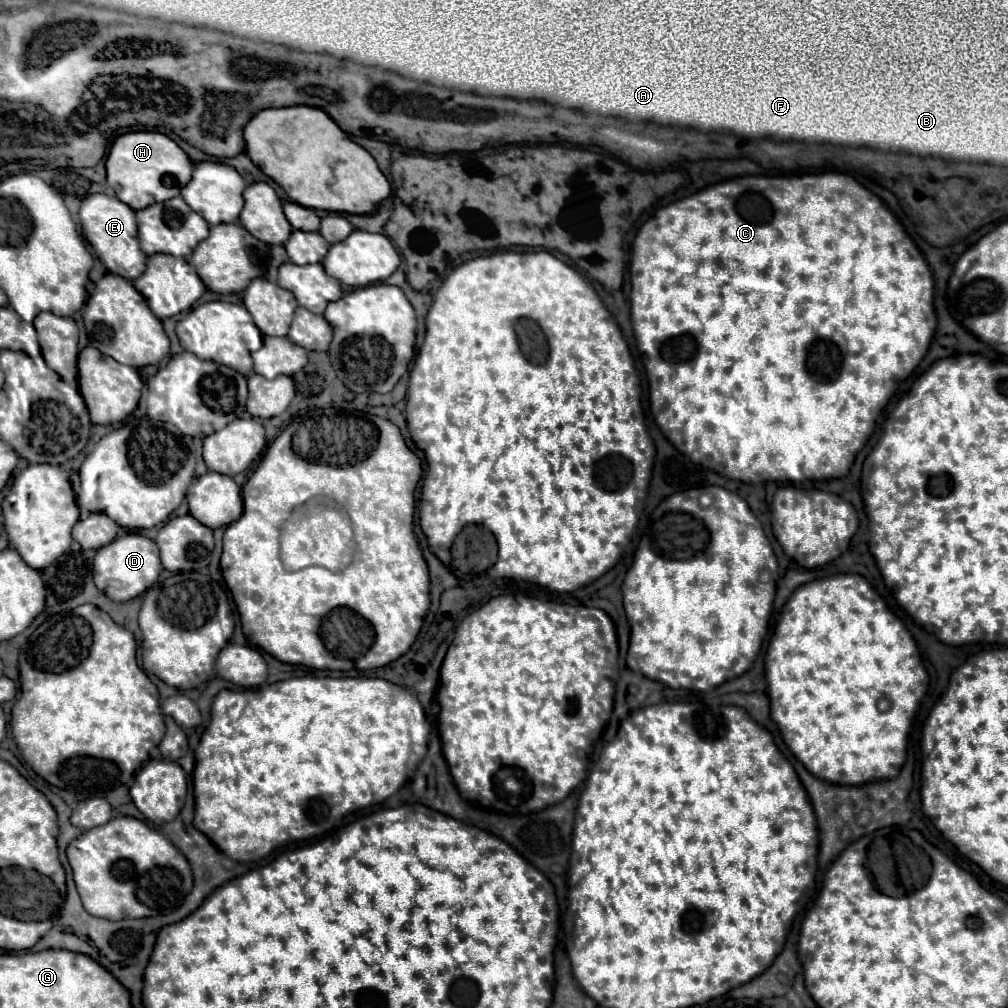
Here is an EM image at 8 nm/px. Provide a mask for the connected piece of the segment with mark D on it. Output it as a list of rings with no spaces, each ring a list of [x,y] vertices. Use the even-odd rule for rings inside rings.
[[[127,533],[123,537],[117,537],[111,545],[99,549],[93,559],[93,581],[113,601],[129,601],[141,595],[159,579],[159,573],[159,547],[155,545],[155,541],[139,533]]]

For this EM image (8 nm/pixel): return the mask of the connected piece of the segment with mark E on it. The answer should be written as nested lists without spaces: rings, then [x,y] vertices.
[[[95,193],[95,195],[89,195],[83,199],[79,219],[81,219],[81,227],[83,227],[87,241],[91,243],[97,257],[103,261],[103,265],[111,273],[133,281],[145,271],[147,255],[139,249],[135,211],[129,205],[123,205],[117,197],[111,197],[105,193]]]

